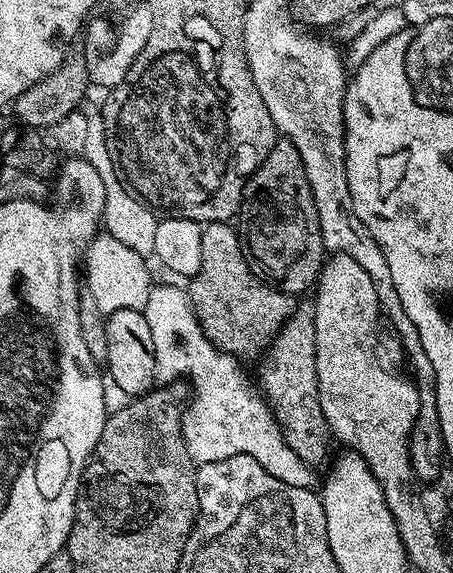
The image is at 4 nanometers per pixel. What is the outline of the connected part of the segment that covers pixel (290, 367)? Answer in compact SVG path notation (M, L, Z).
M297 308L267 350L262 379L265 400L281 426L284 439L305 462L318 465L326 455L330 432L320 407L315 371L315 325L311 308Z

